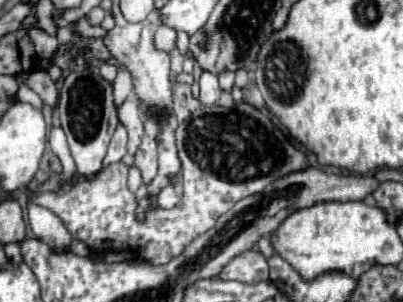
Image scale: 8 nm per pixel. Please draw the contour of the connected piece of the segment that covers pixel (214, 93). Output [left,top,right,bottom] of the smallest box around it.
[199,72,221,106]

